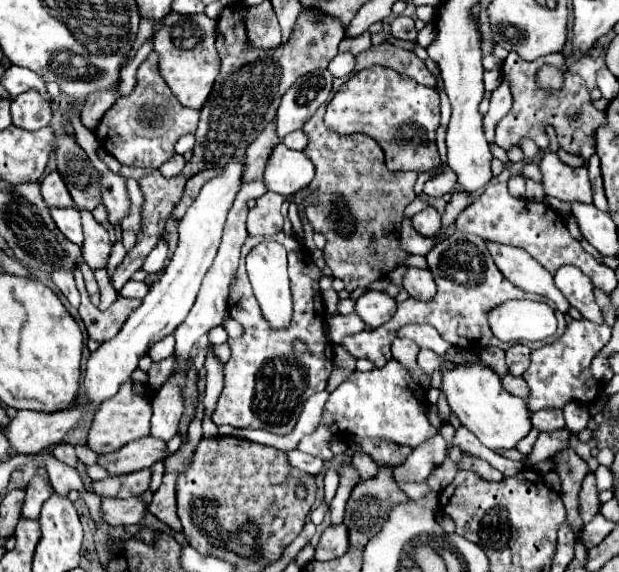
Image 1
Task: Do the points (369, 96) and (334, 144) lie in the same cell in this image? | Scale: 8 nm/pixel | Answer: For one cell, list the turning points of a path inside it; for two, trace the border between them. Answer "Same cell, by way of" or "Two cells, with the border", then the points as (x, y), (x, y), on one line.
Two cells, with the border (326, 111), (324, 113), (324, 125), (329, 130), (335, 131), (340, 135), (367, 134), (383, 149), (385, 162), (389, 170), (395, 172), (414, 171)

